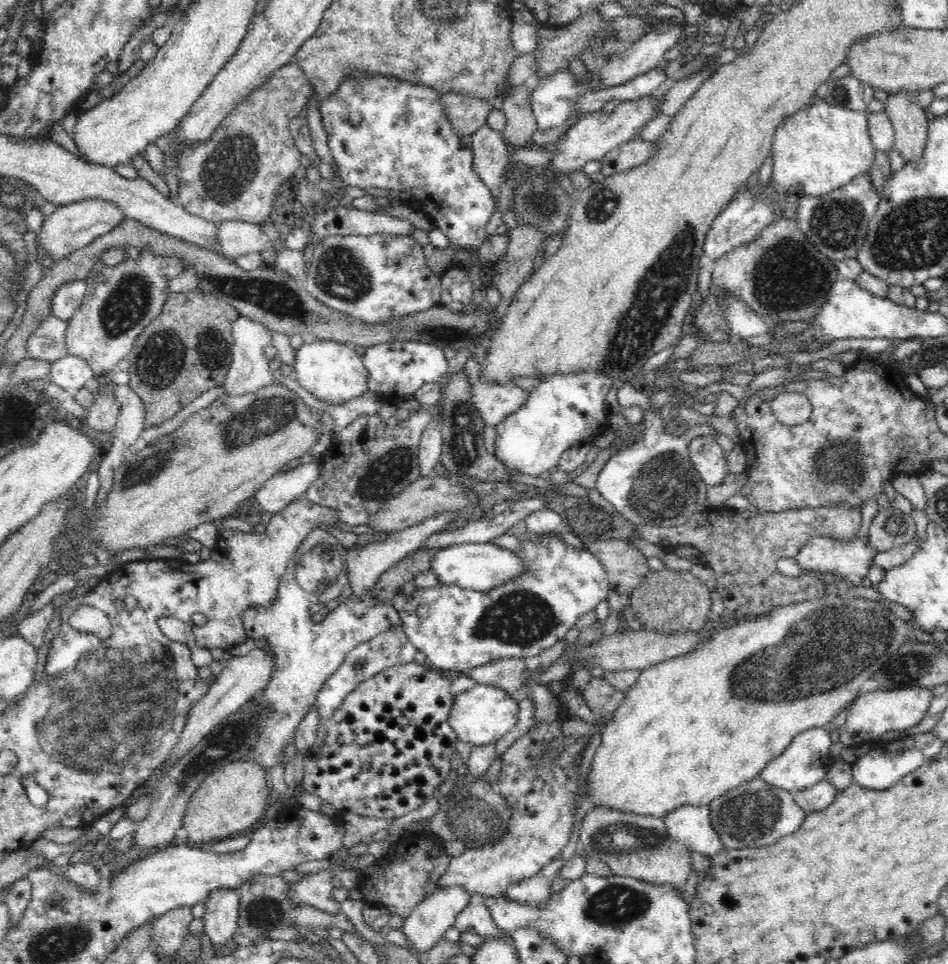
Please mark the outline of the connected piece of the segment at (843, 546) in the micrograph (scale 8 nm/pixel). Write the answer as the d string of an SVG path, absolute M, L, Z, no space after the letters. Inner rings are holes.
M815 537L800 548L796 554L796 562L800 569L814 571L818 574L832 573L846 579L854 586L861 586L862 578L866 578L872 566L872 560L876 556L877 550L870 544L869 539L858 539L848 543L838 543L838 541L826 537Z

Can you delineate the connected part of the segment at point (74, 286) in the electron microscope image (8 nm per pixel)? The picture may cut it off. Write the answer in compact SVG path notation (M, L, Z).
M72 279L59 286L52 296L51 315L68 322L74 312L82 306L86 298L87 284L85 280Z

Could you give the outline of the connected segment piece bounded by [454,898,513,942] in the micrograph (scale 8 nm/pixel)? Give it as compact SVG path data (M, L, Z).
M472 898L468 906L458 913L454 927L462 932L478 934L482 938L505 938L507 942L513 940L509 932L498 928L492 918L490 909L483 899Z

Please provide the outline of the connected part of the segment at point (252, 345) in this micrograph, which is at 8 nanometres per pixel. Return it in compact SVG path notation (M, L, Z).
M240 316L233 324L232 332L235 340L233 359L222 384L224 386L222 396L242 396L242 394L258 392L260 388L266 388L266 386L272 386L272 384L281 384L272 375L272 371L268 368L269 362L263 353L264 346L270 344L272 330L251 318Z

